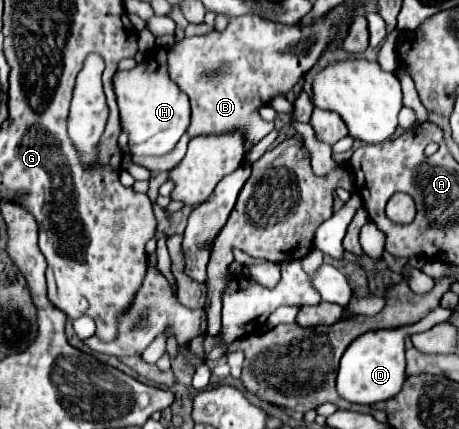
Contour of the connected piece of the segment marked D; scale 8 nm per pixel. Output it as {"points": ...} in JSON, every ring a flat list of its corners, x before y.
{"points":[[408,327,378,329,378,331,368,331,364,337,352,341,338,367,338,377,336,377,338,395,352,403,372,405,400,393,406,381,406,357,404,357,406,335]]}

